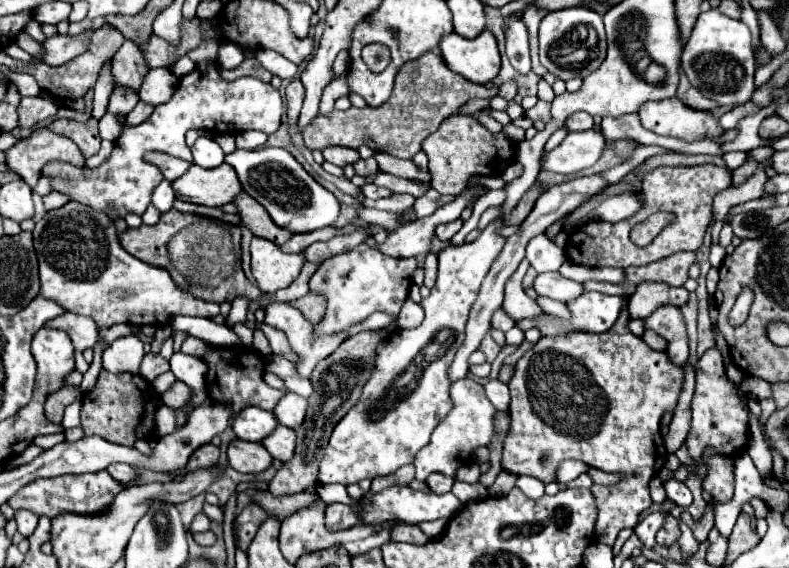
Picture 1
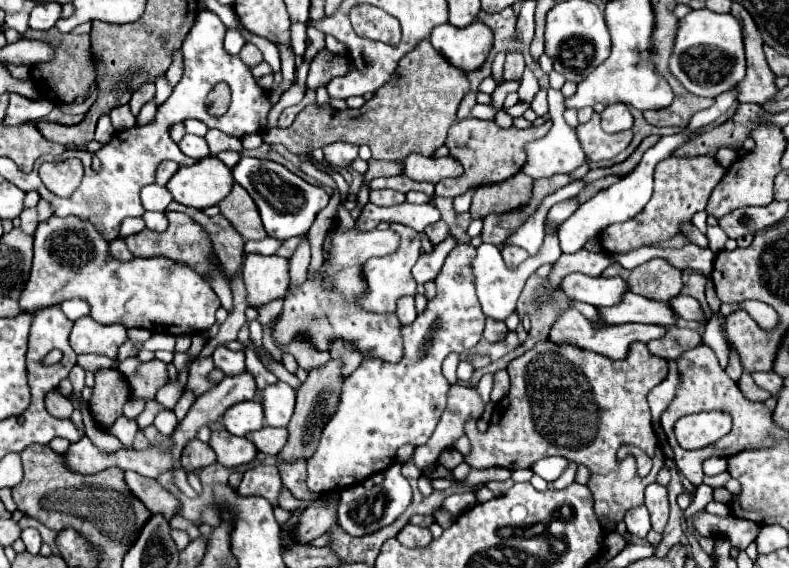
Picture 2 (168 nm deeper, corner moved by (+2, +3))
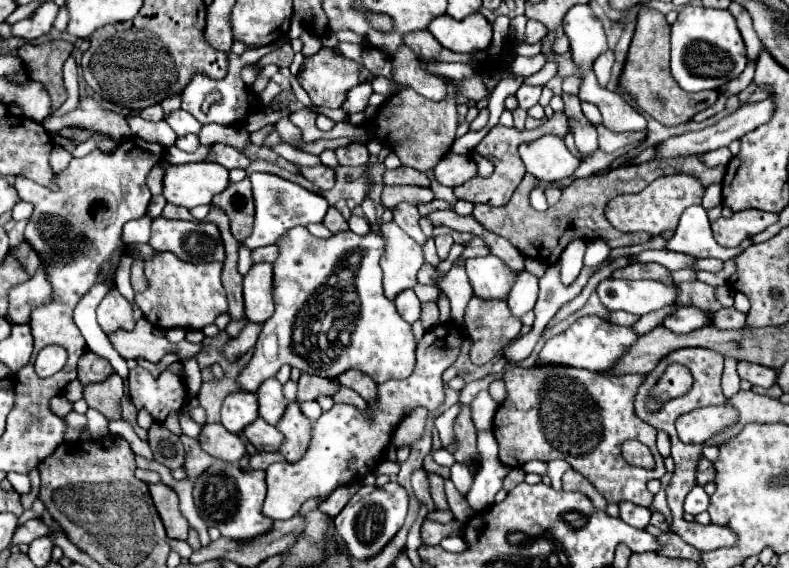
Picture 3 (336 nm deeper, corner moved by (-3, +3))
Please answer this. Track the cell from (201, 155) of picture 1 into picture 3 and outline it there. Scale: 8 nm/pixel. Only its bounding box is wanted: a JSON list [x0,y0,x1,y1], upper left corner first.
[176,135,200,153]

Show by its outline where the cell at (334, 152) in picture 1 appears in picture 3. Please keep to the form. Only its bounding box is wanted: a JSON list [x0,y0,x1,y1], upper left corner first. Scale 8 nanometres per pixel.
[336,143,368,165]

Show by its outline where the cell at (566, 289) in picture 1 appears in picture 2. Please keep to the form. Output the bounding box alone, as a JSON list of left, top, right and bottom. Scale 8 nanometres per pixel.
[563,273,629,307]

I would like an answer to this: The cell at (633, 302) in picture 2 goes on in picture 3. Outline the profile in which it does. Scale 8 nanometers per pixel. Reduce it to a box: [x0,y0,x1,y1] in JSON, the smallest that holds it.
[662,307,710,333]

